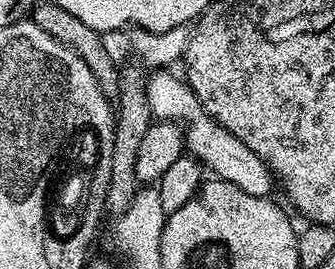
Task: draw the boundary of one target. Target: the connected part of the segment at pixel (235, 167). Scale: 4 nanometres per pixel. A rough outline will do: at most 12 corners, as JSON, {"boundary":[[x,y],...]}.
{"boundary":[[174,71],[151,72],[151,114],[184,130],[189,156],[217,180],[271,196],[260,155],[206,114]]}

